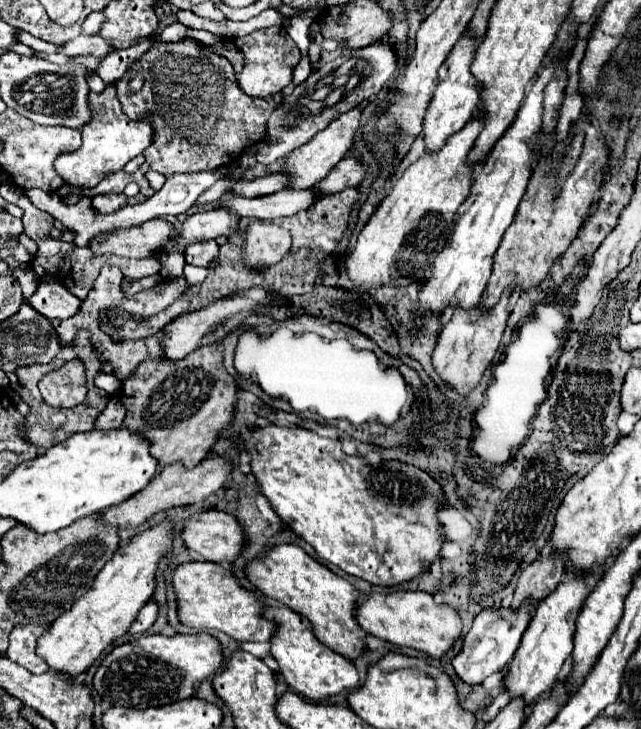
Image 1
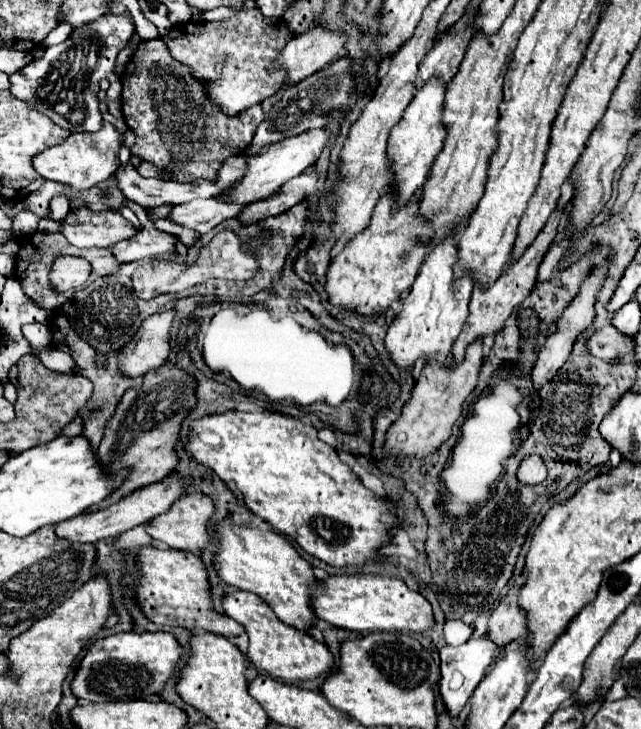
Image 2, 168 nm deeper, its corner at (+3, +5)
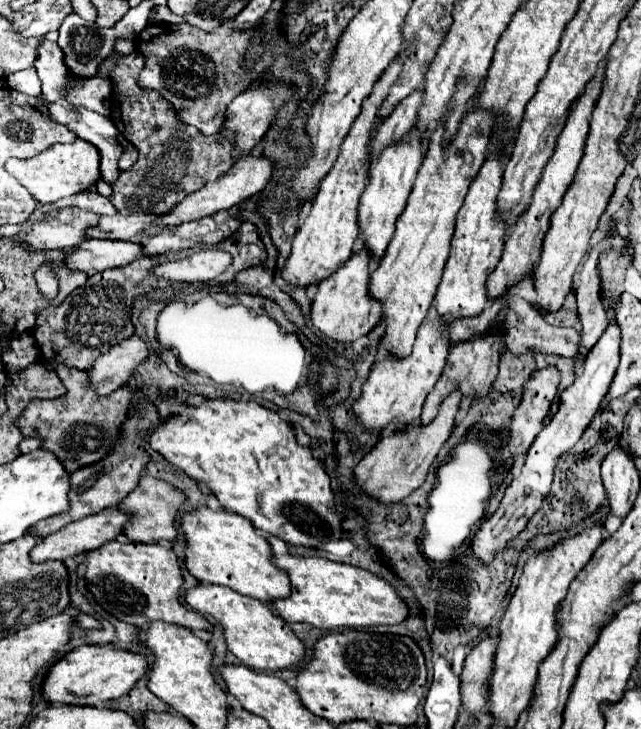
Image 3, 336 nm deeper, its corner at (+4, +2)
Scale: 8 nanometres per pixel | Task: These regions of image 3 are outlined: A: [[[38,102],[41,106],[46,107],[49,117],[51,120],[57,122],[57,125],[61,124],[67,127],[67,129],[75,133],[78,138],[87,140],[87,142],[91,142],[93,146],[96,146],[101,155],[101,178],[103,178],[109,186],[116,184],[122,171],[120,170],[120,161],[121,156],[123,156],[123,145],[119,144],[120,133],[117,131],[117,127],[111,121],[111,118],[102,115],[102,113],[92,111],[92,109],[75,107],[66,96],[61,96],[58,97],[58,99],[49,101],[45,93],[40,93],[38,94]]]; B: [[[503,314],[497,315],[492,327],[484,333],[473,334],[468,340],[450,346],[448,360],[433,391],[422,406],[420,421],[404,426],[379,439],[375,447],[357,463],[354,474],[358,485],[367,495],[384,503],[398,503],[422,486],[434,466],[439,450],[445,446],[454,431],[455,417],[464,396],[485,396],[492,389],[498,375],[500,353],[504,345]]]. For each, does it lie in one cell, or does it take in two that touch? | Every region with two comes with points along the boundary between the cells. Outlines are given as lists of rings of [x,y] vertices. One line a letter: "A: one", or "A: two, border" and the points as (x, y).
A: one
B: two, border (462, 396), (456, 388), (439, 405), (436, 416), (431, 421), (428, 423), (419, 421)

